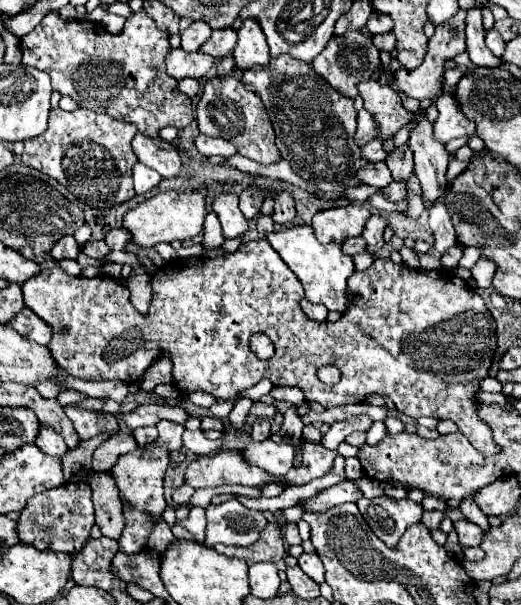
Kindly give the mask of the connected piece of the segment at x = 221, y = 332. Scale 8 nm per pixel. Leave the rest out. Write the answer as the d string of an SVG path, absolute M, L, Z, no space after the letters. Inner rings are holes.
M250 240L250 242L244 242L240 244L240 248L236 252L228 252L224 254L222 258L204 258L204 256L196 256L196 258L178 258L178 260L172 260L170 264L162 266L160 268L160 274L154 274L152 276L152 300L150 310L148 314L140 314L132 302L130 302L130 290L120 284L118 280L112 280L108 276L98 276L98 278L84 278L84 276L68 276L60 266L52 266L52 268L44 268L36 278L30 278L28 282L24 282L22 286L22 292L24 292L24 304L36 314L40 316L44 322L48 322L48 326L52 328L54 336L48 344L48 350L52 352L54 360L70 374L70 376L76 376L76 378L82 378L82 380L122 380L126 384L134 384L134 382L140 382L144 372L162 356L170 356L172 360L172 378L174 378L174 386L182 392L182 394L190 394L190 392L196 392L196 390L204 390L204 392L210 392L212 396L220 398L220 400L234 400L240 396L242 390L246 388L252 388L254 384L258 384L262 378L268 378L274 386L296 386L304 392L306 400L308 402L318 402L322 404L324 408L334 408L334 406L340 406L340 404L356 404L356 402L362 402L368 394L380 394L380 396L388 396L392 398L392 402L396 404L396 408L412 418L420 418L420 416L434 416L434 418L440 418L440 420L446 420L450 418L458 430L462 434L466 434L466 438L470 440L470 444L482 452L486 458L490 456L496 456L500 454L500 446L494 442L492 438L492 430L486 422L482 422L476 414L476 404L474 404L474 394L476 390L480 388L478 386L478 378L486 376L488 374L488 368L490 368L490 362L492 362L492 356L494 356L494 350L496 350L496 324L494 324L494 318L492 314L488 312L484 300L472 290L472 286L468 286L466 280L458 278L452 270L444 270L444 278L442 278L442 270L424 270L424 268L408 268L406 264L394 264L390 258L376 258L374 264L364 270L364 272L354 272L350 278L348 278L348 290L354 294L354 300L352 304L342 312L342 318L338 322L316 322L316 320L310 320L302 308L300 308L300 298L302 298L302 286L298 282L298 278L292 274L292 270L288 268L288 264L282 262L282 258L276 254L276 250L268 244L268 240ZM254 332L264 332L270 336L270 340L274 342L274 348L276 348L276 354L264 362L260 358L256 358L248 346L248 340ZM324 364L332 364L336 366L340 372L342 372L342 378L336 386L328 386L324 382L320 382L320 378L316 376L318 368L324 366Z

